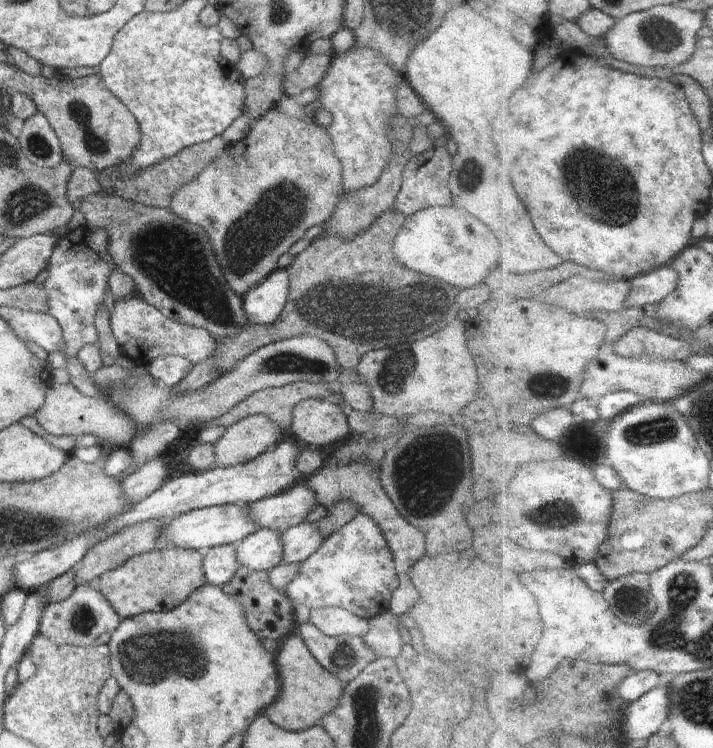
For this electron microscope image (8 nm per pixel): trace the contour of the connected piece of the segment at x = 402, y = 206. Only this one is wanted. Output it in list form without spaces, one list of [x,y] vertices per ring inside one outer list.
[[[443,147],[430,148],[419,155],[412,155],[403,170],[403,179],[395,200],[395,210],[404,216],[413,215],[428,207],[452,206],[452,195],[448,188],[450,173],[453,169],[453,158]]]

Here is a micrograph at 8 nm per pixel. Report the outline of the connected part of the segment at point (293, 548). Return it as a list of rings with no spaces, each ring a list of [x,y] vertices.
[[[304,521],[295,527],[281,533],[284,558],[282,564],[302,563],[312,556],[326,540],[316,523]]]

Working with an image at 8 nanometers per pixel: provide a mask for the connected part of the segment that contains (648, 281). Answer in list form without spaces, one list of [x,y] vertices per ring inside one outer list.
[[[672,264],[664,265],[634,280],[634,290],[628,298],[628,306],[660,304],[679,285],[680,272]]]

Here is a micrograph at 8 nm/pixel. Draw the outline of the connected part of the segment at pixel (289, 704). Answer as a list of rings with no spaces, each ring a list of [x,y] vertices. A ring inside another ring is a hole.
[[[296,631],[280,640],[274,662],[279,674],[279,695],[265,708],[263,714],[276,726],[290,732],[309,729],[340,704],[344,682],[326,670],[310,654],[302,637]]]

